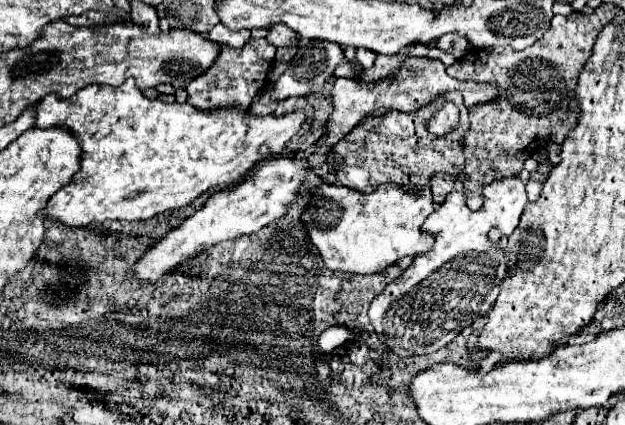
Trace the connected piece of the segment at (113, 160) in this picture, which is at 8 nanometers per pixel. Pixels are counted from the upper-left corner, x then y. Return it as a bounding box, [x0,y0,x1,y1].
[35,78,305,228]

